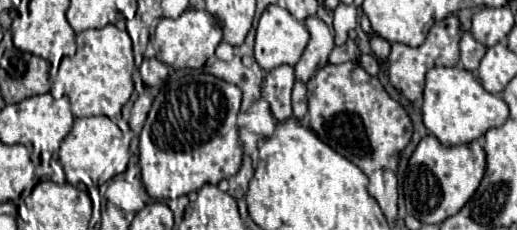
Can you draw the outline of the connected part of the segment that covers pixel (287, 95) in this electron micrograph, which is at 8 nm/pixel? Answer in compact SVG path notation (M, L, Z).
M279 66L267 72L267 76L263 78L261 98L269 104L269 110L277 118L277 122L285 122L291 116L293 84L295 84L295 76L291 66Z

